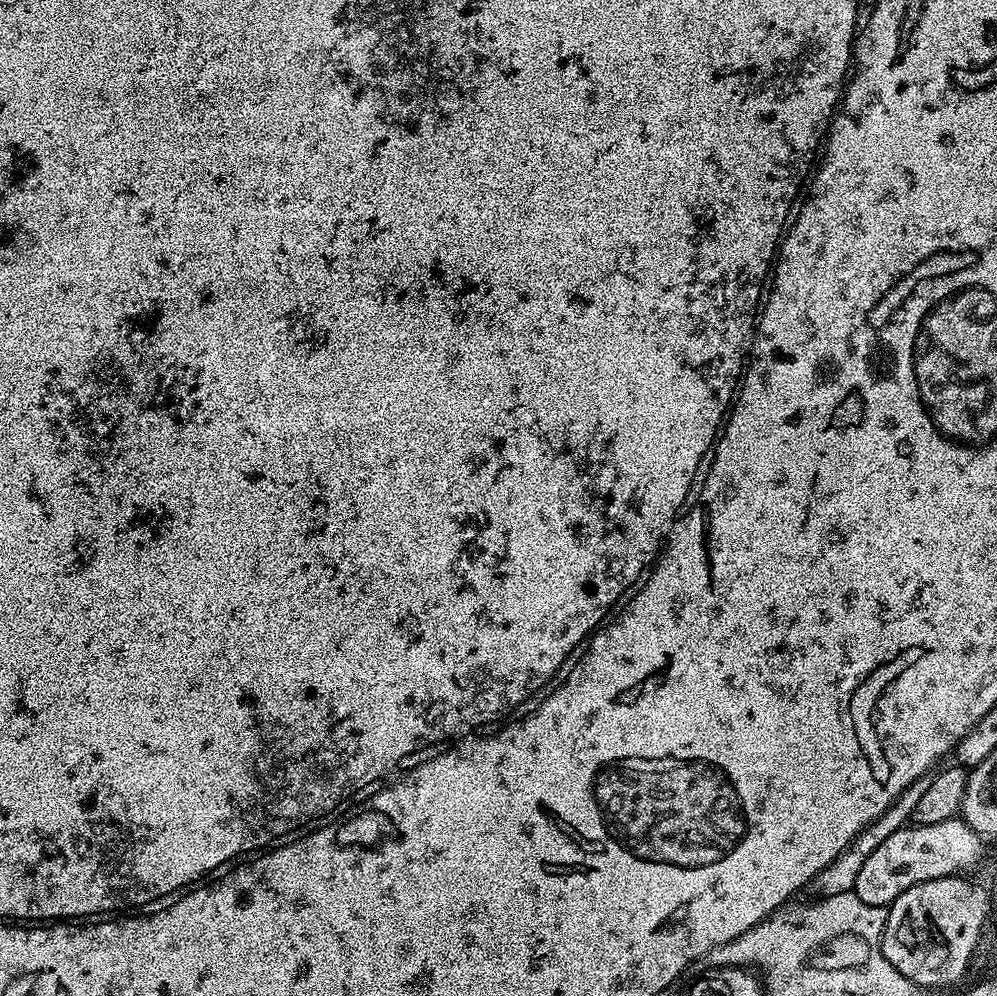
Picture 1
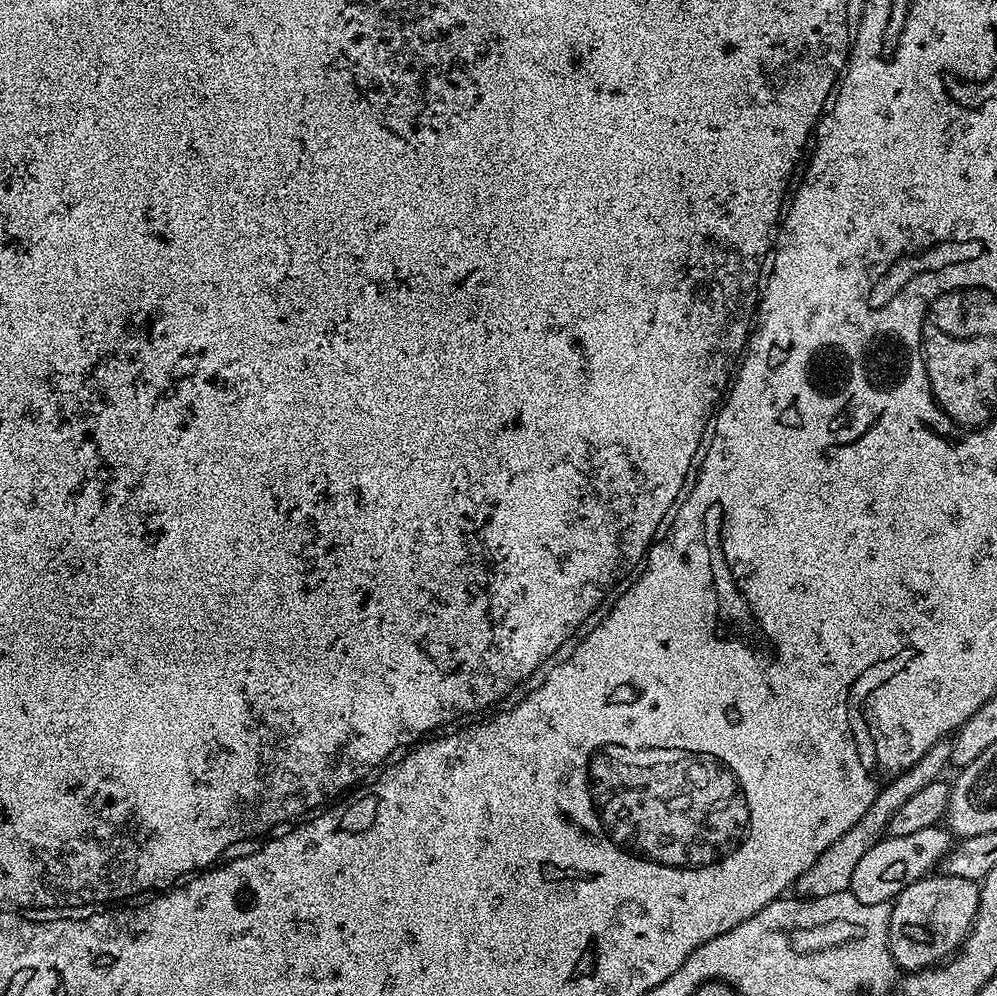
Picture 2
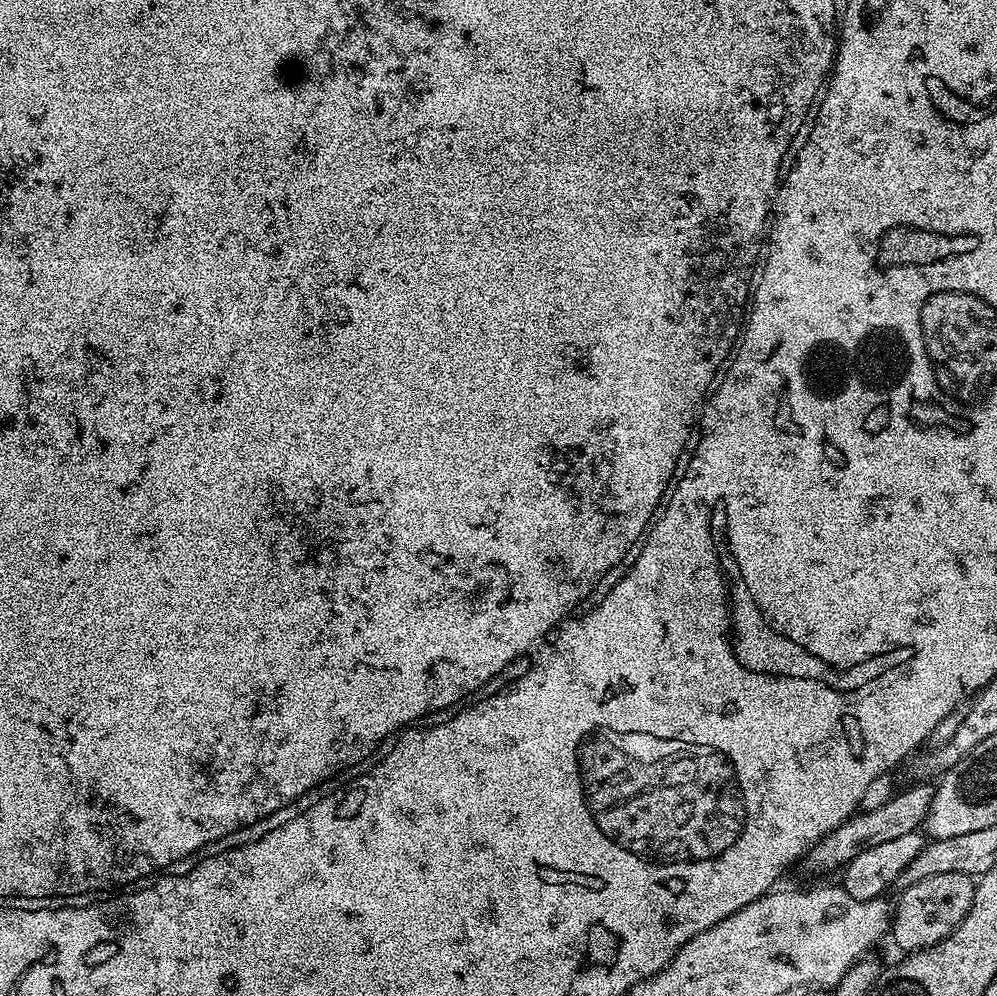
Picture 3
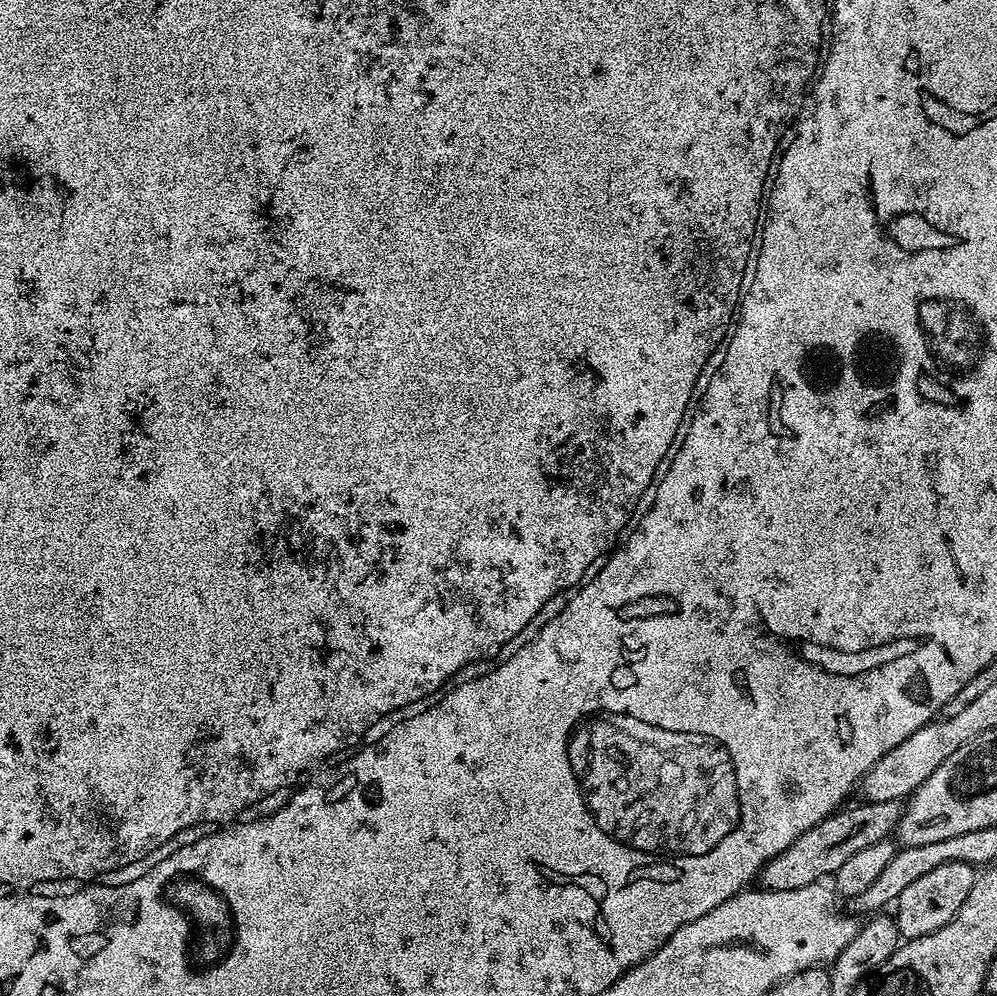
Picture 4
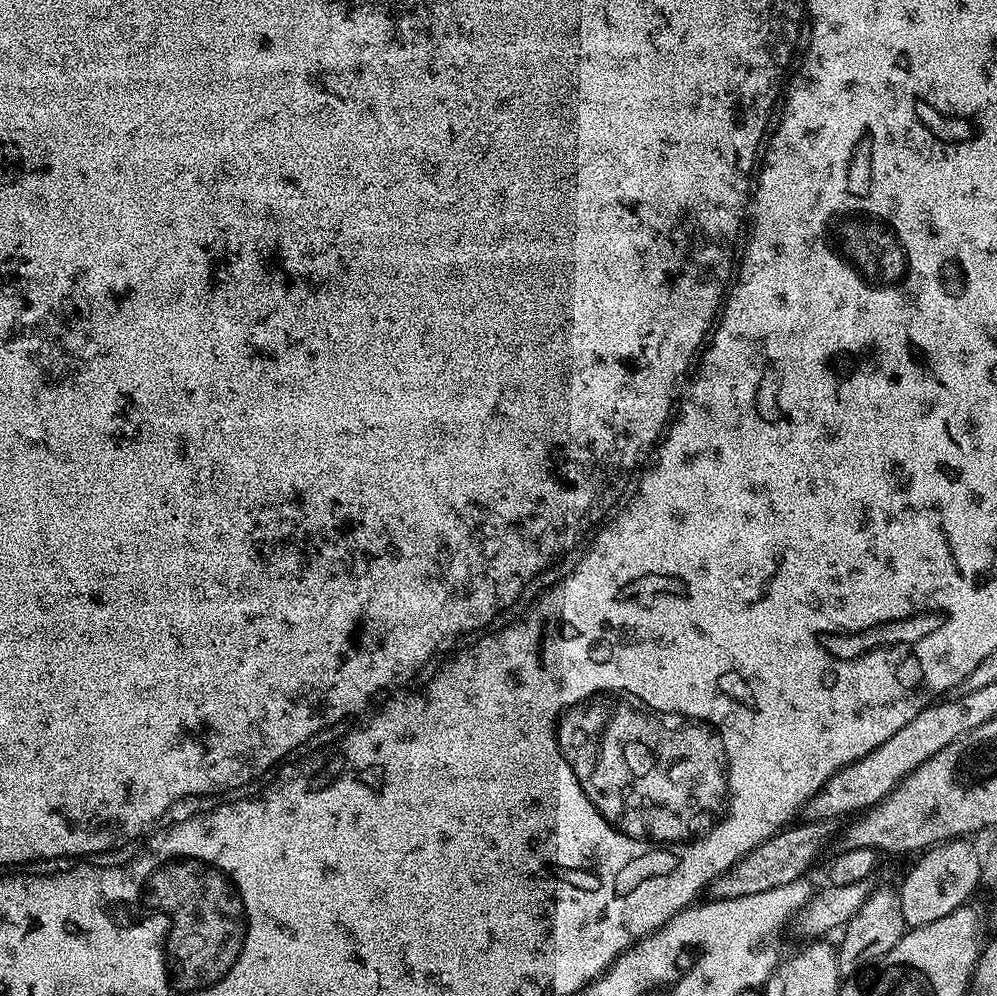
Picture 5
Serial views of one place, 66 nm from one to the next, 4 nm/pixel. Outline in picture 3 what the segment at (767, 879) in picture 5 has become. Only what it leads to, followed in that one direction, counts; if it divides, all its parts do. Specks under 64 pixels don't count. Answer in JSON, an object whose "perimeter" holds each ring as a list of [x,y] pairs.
{"perimeter":[[[931,783],[928,784],[916,784],[913,788],[882,801],[877,808],[872,808],[869,812],[857,811],[855,816],[842,822],[842,826],[830,830],[813,848],[809,848],[802,864],[814,875],[820,876],[834,868],[843,869],[845,864],[849,864],[863,848],[868,848],[871,844],[894,842],[894,838],[903,838],[905,834],[917,831],[923,825],[930,810],[930,802],[936,793],[935,787]]]}

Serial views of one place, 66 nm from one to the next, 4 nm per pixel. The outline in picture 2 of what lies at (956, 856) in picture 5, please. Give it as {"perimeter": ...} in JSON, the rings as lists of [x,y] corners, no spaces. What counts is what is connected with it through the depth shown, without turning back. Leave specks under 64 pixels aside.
{"perimeter":[[[929,874],[922,880],[916,880],[907,890],[900,893],[892,904],[892,917],[888,923],[888,949],[896,962],[897,969],[907,970],[908,972],[919,972],[921,968],[930,968],[939,965],[941,962],[949,959],[963,945],[964,940],[968,936],[968,932],[972,928],[972,924],[976,921],[976,911],[980,905],[980,884],[974,880],[966,878],[954,878],[943,874]]]}

